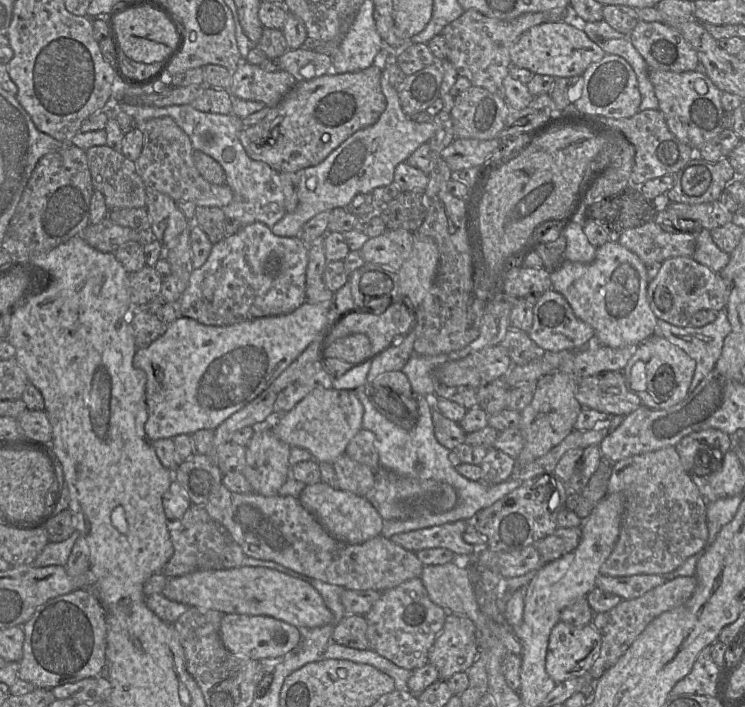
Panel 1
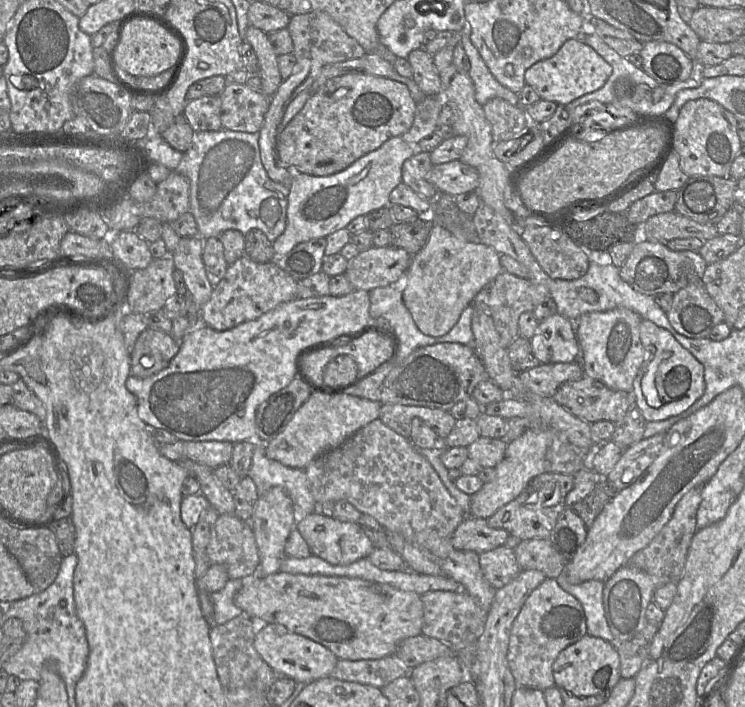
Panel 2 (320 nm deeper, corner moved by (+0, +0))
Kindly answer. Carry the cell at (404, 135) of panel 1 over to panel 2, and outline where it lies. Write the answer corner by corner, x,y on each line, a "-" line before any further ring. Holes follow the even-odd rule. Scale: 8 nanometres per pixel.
401,136
388,139
378,149
360,157
346,169
329,176
311,176
305,173
293,173
289,182
286,228
273,242
276,257
290,252
297,244
314,238
325,238
329,234
346,228
356,217
371,211
388,207
391,191
402,183
402,165
405,160
417,153
416,147
405,142

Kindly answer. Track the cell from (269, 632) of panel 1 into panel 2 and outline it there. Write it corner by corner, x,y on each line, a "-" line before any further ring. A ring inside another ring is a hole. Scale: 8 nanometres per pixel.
261,623
257,626
254,646
263,660
282,677
310,683
331,676
338,658
322,644
303,635
288,632
282,625

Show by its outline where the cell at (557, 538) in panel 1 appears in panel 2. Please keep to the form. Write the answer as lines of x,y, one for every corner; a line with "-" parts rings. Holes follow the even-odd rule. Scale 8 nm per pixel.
548,538
523,540
514,547
514,553
521,570
538,570
543,572
546,578
557,578
562,574
567,563
552,547

